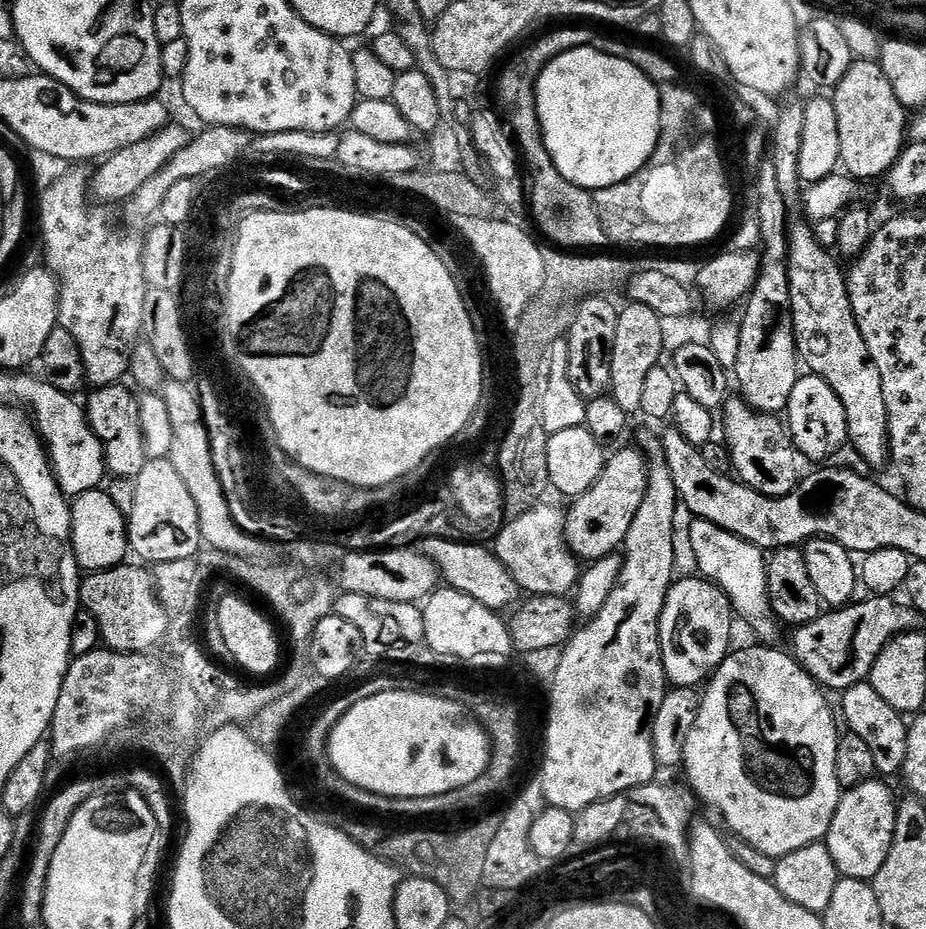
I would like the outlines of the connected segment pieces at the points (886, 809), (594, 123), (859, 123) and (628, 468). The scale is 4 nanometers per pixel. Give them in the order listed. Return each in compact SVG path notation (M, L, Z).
M873 778L862 782L862 786L847 789L840 797L826 843L841 877L872 882L886 862L894 837L898 800L883 783L887 784L883 779Z
M576 48L541 70L537 118L562 178L587 190L629 180L654 154L660 133L660 89L638 66L593 48Z
M856 60L846 78L838 82L830 96L834 114L838 114L838 146L843 171L854 180L879 181L898 161L909 135L909 113L898 102L890 78L876 60Z
M635 447L623 448L613 451L607 457L598 482L594 482L590 490L571 501L572 512L570 508L566 520L568 550L581 561L591 562L613 555L623 545L626 534L634 523L634 516L642 506L648 489L646 457Z

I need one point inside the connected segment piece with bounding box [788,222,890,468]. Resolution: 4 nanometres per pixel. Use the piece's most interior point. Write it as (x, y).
(831, 347)

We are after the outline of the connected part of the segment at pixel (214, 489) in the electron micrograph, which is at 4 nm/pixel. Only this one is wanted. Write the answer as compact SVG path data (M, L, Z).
M168 380L163 385L162 395L166 411L170 414L170 427L174 430L168 461L172 463L174 470L178 470L182 482L186 482L186 490L190 490L190 498L194 498L194 506L198 506L201 541L209 549L216 551L249 558L259 557L261 541L242 531L230 514L230 502L226 502L222 482L214 470L214 454L210 450L210 438L200 409L200 397L196 395L193 385L183 380Z

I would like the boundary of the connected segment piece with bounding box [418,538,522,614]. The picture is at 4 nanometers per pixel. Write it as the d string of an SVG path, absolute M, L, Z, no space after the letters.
M427 539L418 544L419 551L432 561L439 579L447 587L474 598L474 602L482 602L482 606L492 609L497 614L503 613L503 608L511 609L511 604L516 599L521 599L518 582L514 582L514 578L506 570L506 566L502 566L491 547L484 544L466 544L459 540Z

